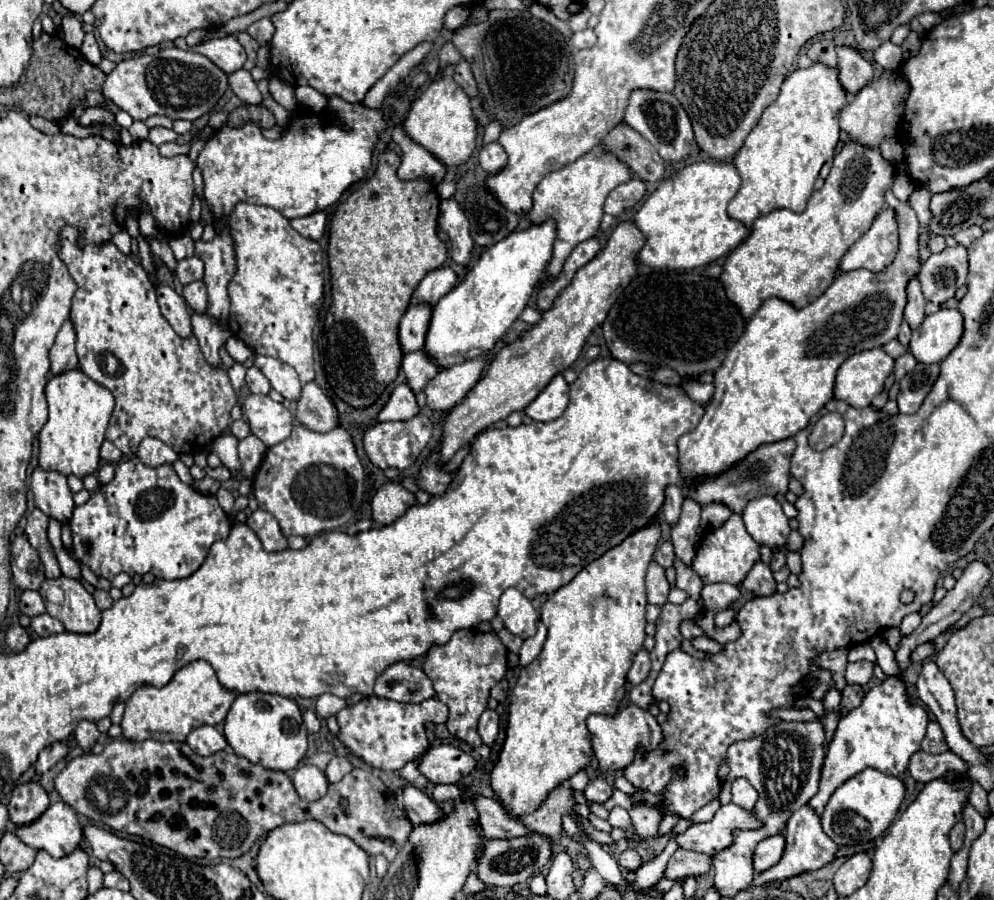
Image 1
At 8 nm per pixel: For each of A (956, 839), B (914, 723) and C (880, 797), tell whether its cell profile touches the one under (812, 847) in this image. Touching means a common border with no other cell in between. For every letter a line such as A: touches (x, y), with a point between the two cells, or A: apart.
A: apart
B: touches (813, 811)
C: touches (827, 834)

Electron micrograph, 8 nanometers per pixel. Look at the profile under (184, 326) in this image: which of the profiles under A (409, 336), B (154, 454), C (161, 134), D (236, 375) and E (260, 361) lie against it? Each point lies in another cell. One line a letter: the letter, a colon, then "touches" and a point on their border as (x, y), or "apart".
A: apart
B: apart
C: apart
D: apart
E: apart

